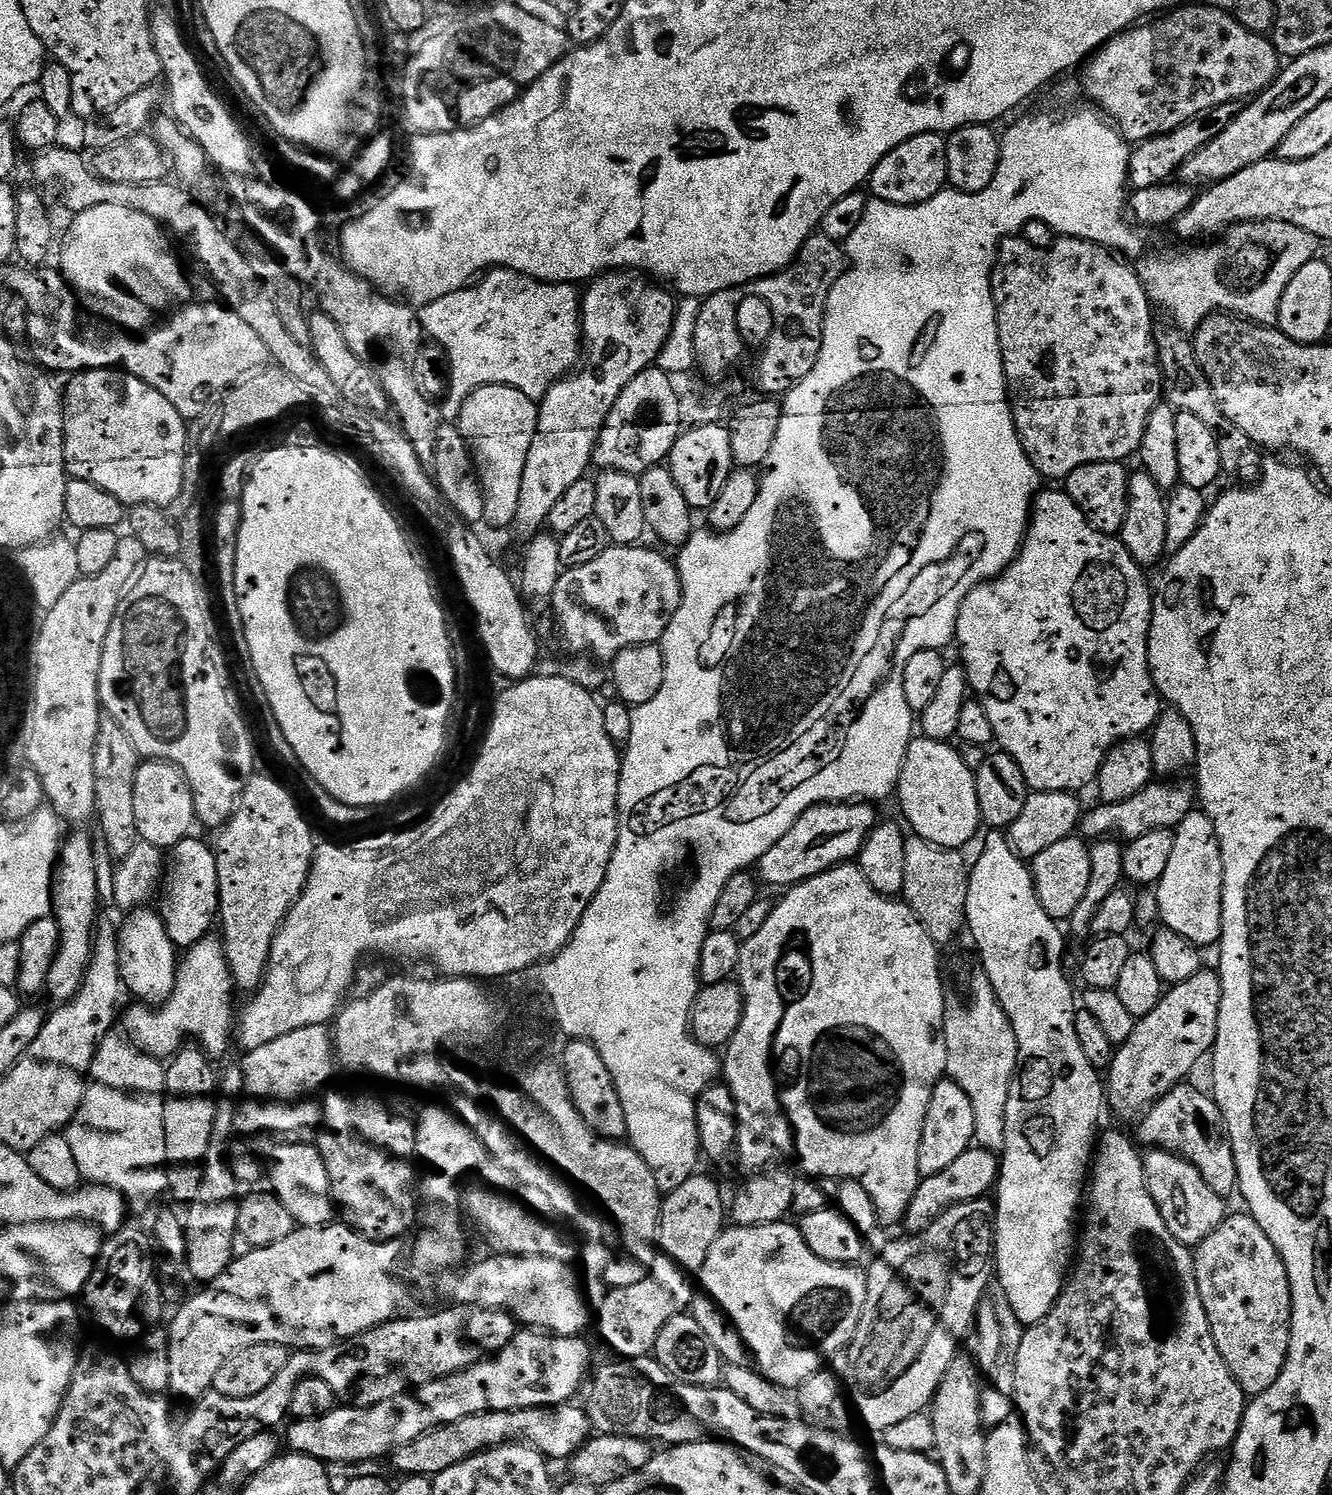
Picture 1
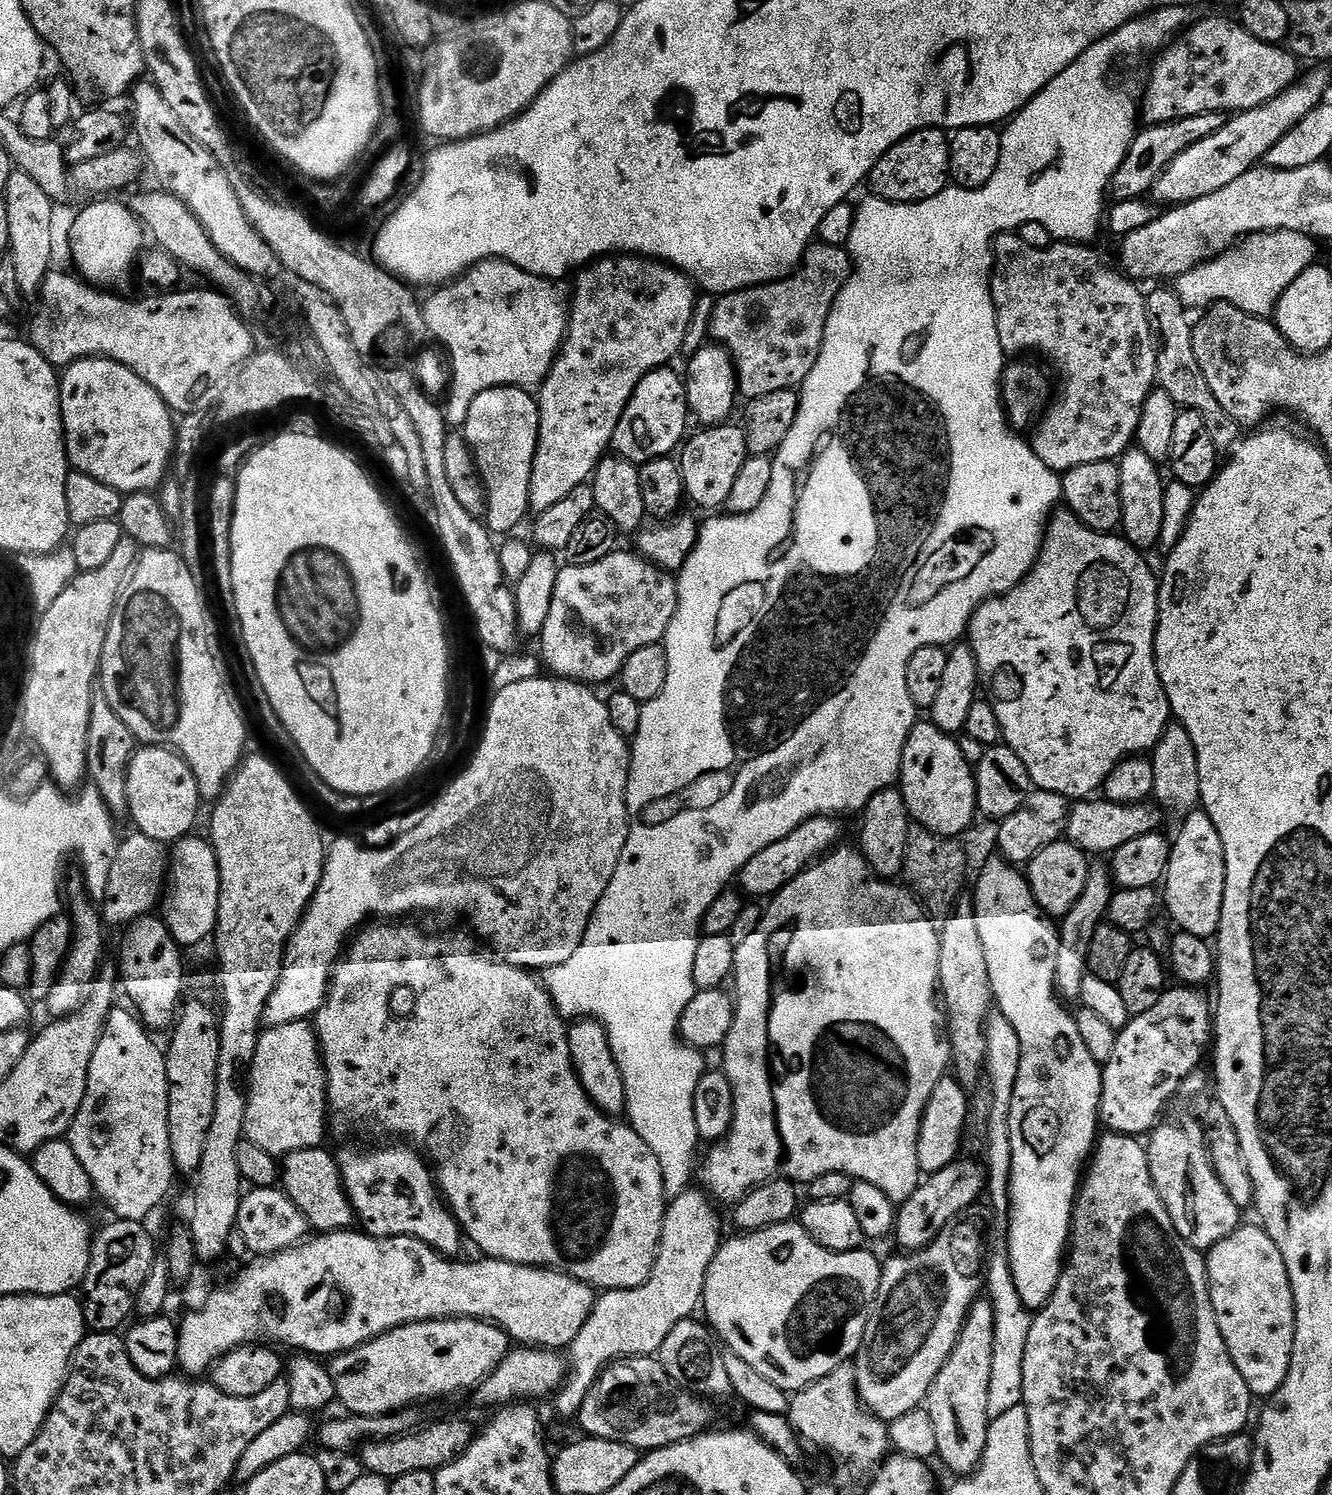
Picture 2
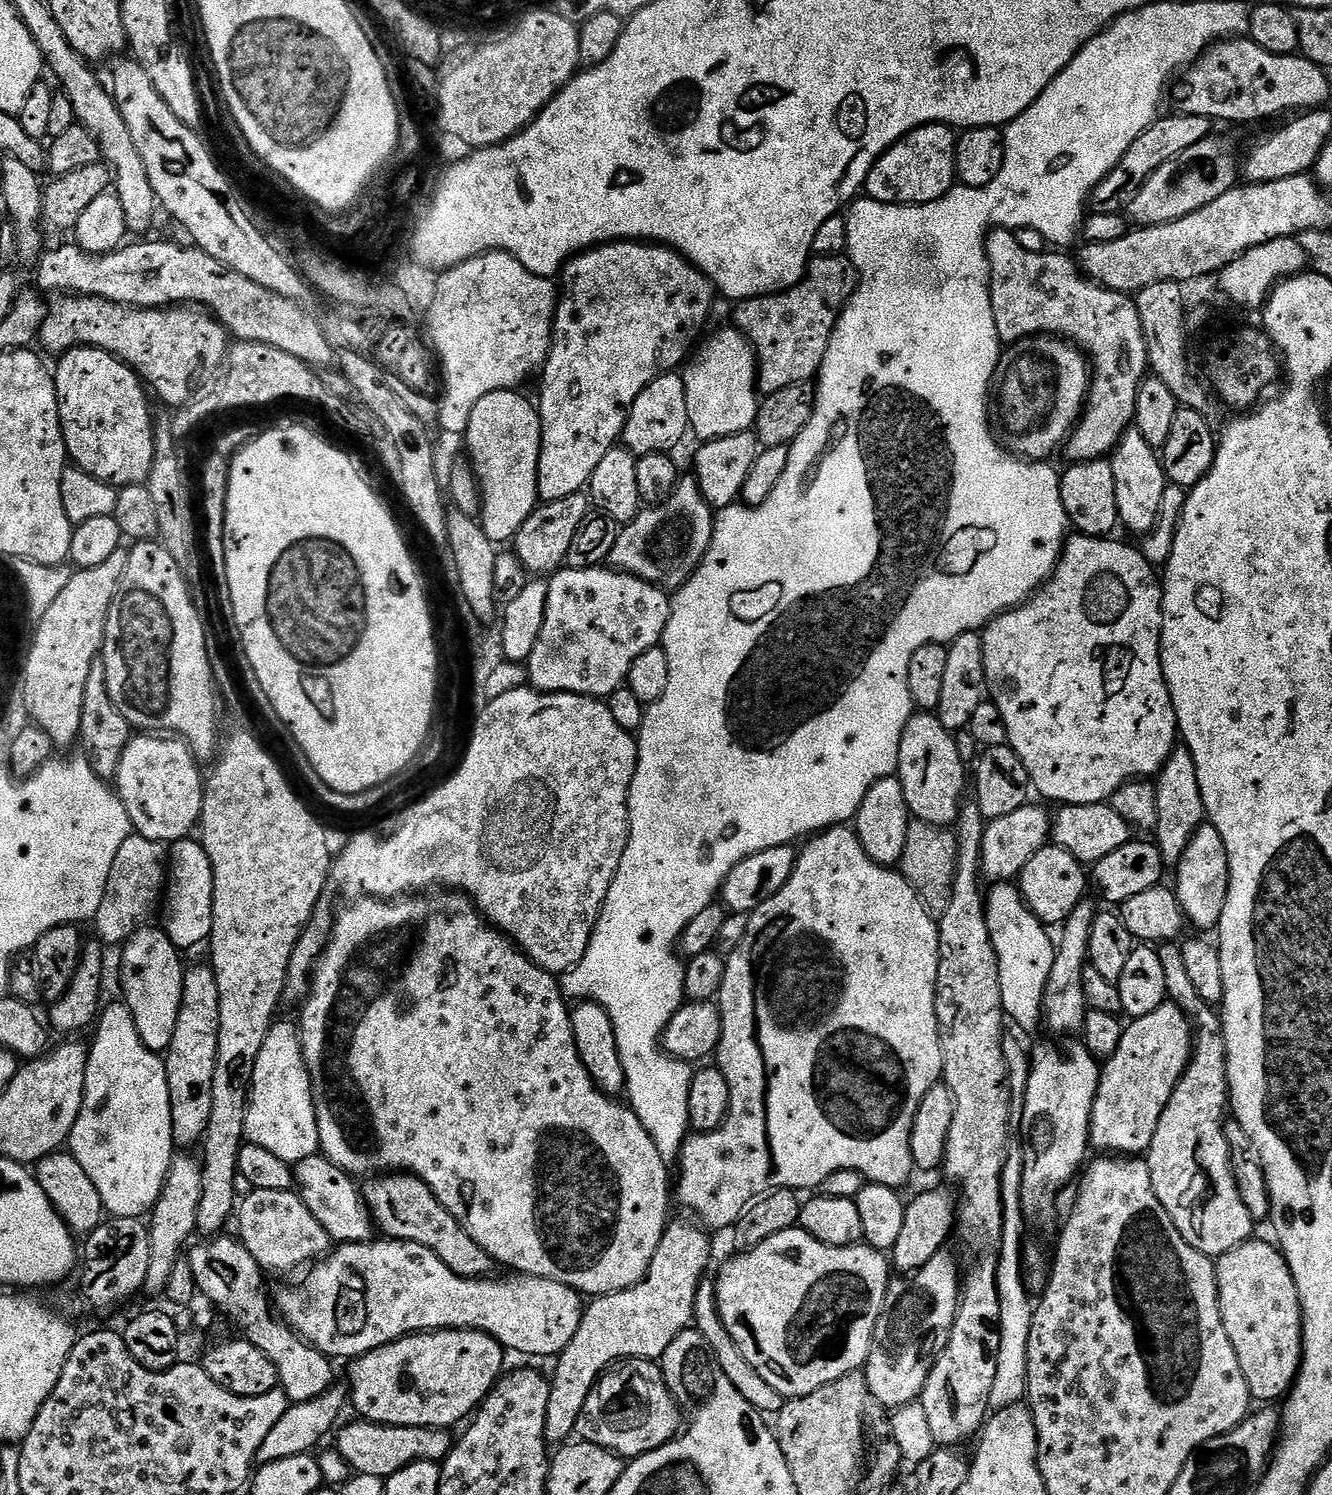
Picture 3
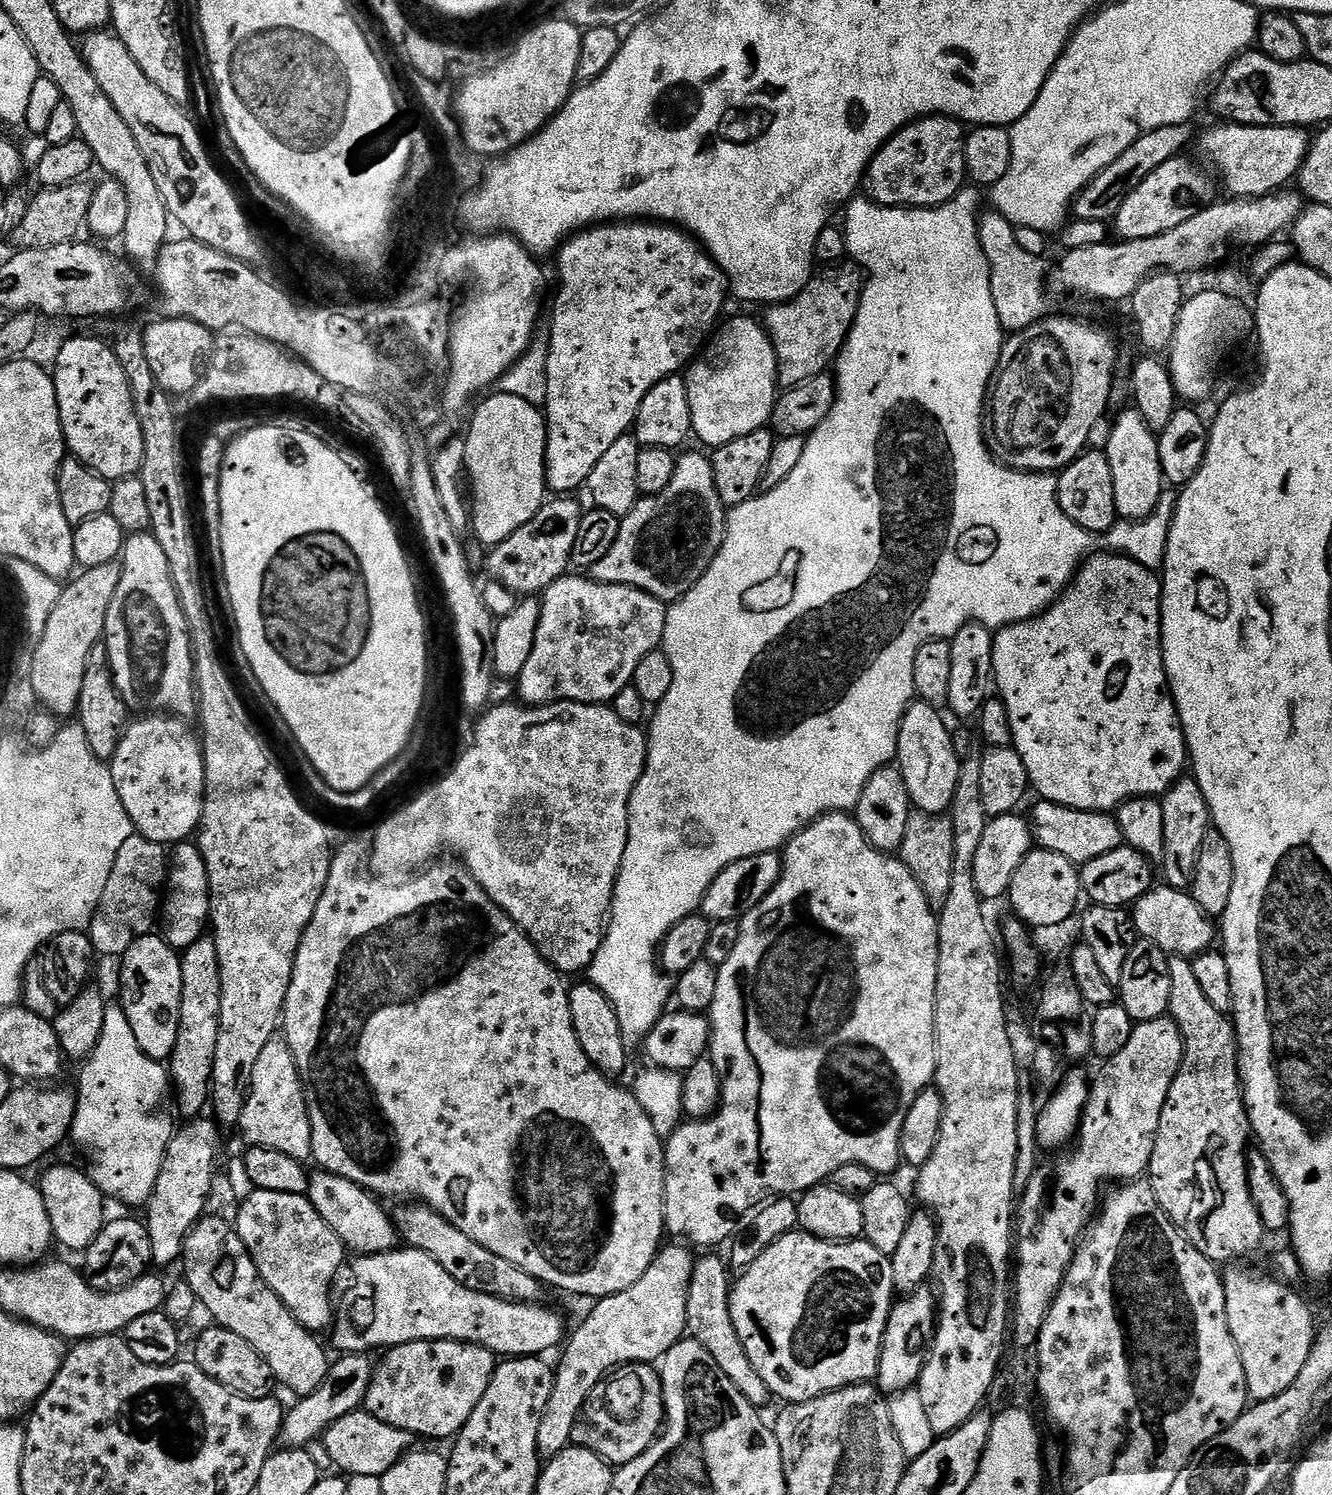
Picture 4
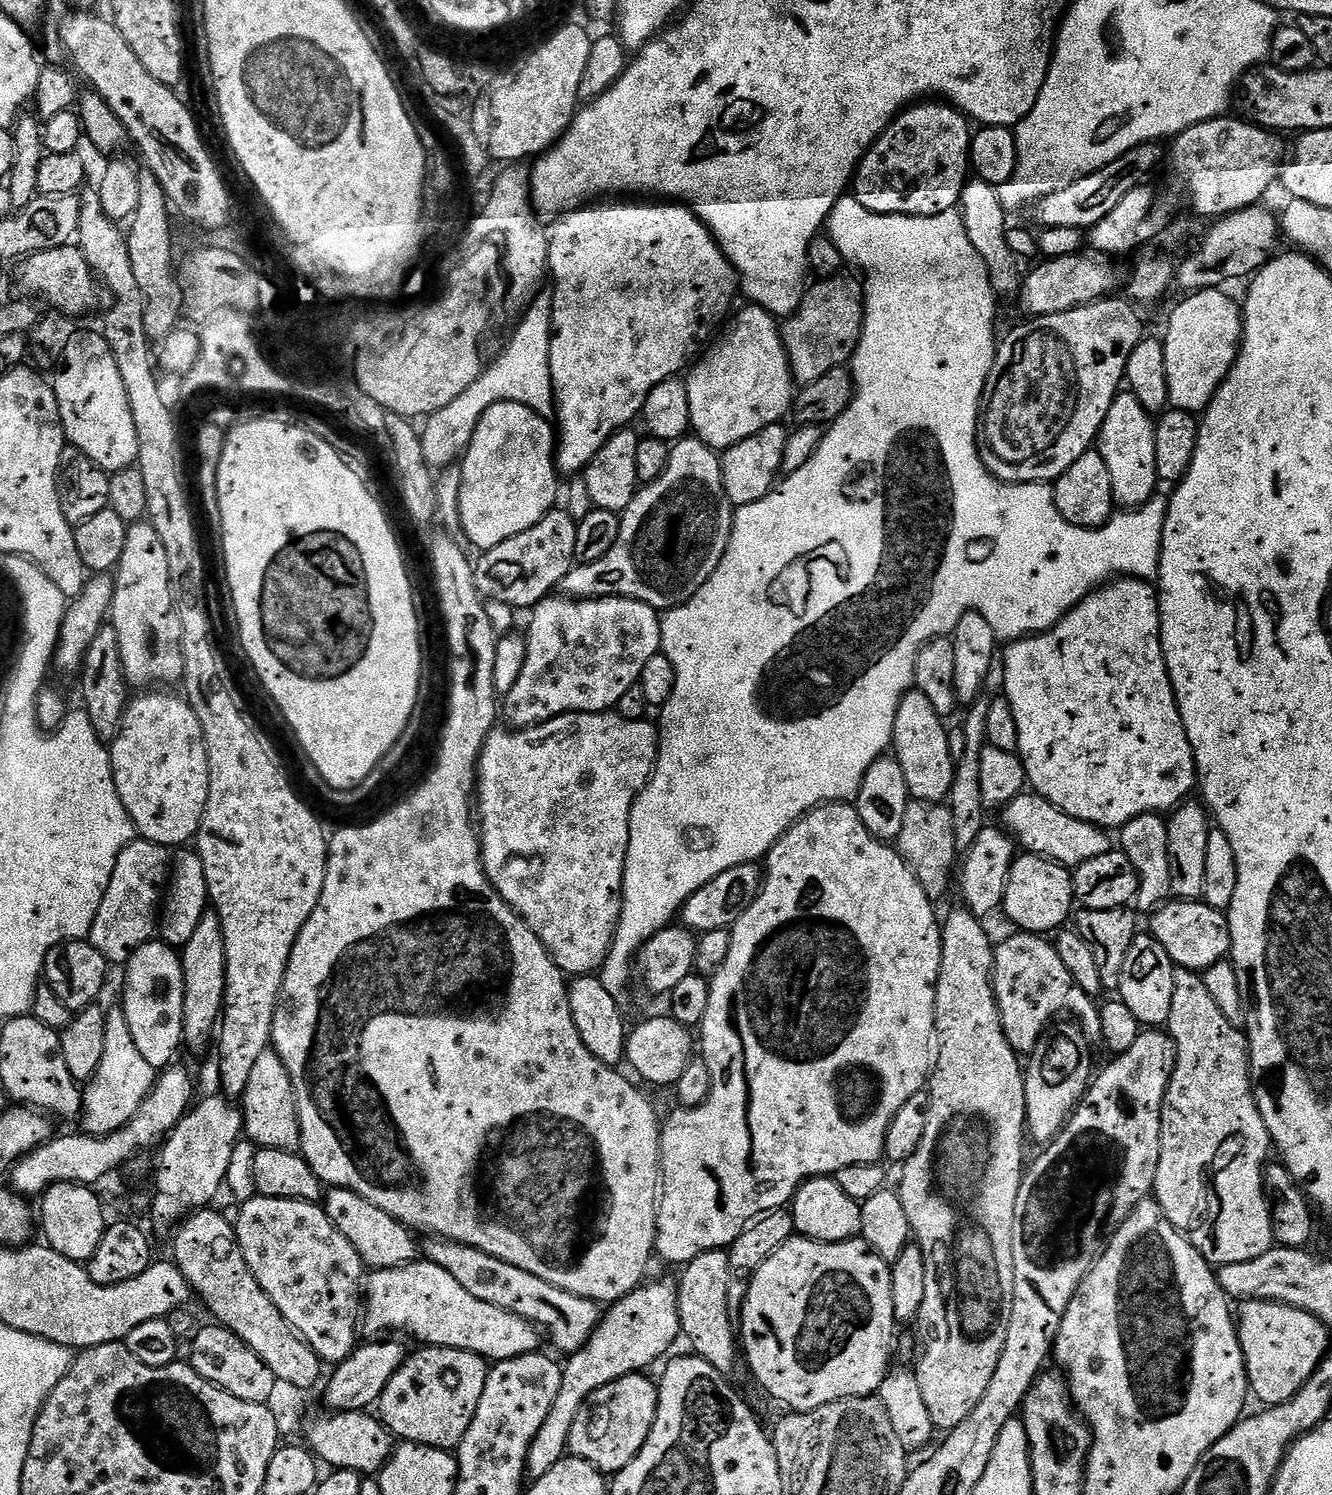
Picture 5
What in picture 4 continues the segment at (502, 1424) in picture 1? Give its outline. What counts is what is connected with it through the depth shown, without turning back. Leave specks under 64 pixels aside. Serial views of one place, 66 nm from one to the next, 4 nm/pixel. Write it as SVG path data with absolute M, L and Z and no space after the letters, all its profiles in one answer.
M357 1410L346 1414L346 1418L338 1418L334 1426L326 1429L322 1437L323 1444L333 1466L336 1467L333 1469L339 1470L345 1477L382 1477L386 1470L390 1470L390 1466L394 1466L413 1451L414 1438L406 1430L398 1430L398 1426L390 1426L366 1411Z

